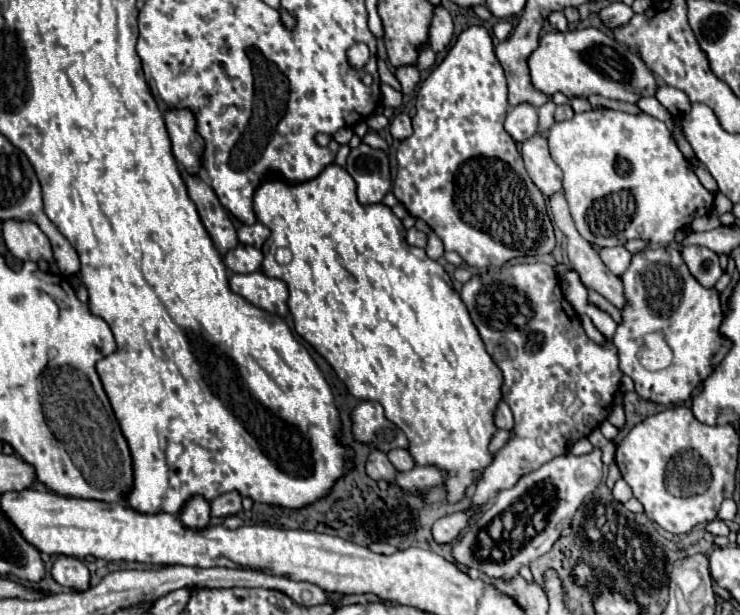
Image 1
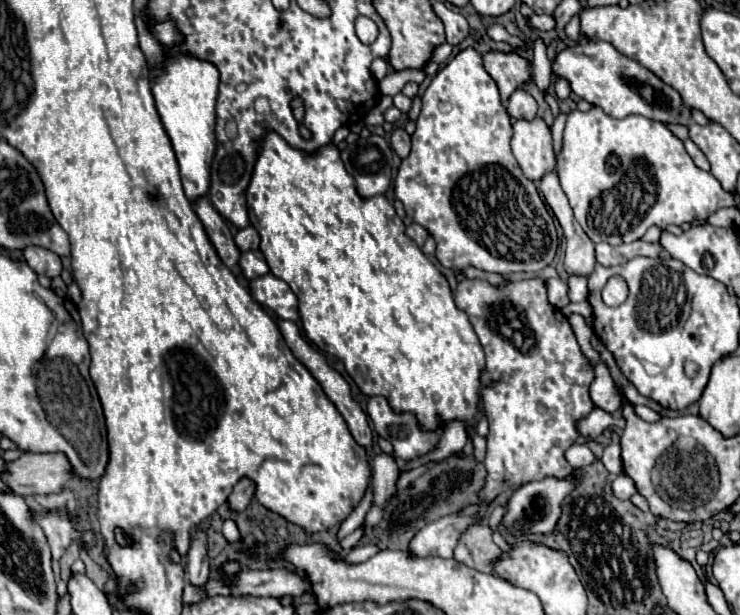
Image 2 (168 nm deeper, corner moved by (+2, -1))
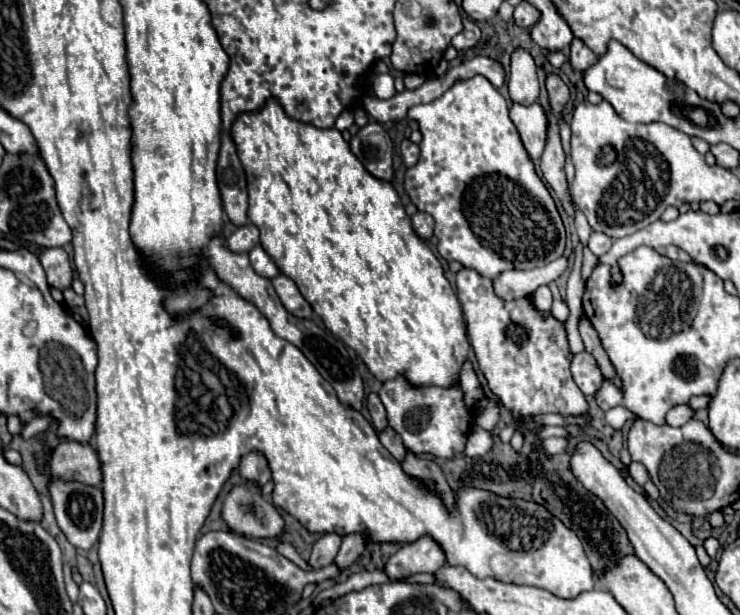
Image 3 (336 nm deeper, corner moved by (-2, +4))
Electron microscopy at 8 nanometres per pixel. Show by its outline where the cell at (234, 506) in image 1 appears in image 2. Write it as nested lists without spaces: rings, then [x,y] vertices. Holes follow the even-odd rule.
[[[242,479],[232,489],[232,493],[228,497],[228,507],[232,511],[244,511],[252,497],[254,497],[254,483],[250,479]]]

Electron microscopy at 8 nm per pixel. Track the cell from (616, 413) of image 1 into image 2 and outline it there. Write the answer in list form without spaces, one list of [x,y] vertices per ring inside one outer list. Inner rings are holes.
[[[611,431],[612,443],[604,449],[604,455],[602,455],[602,463],[604,467],[614,473],[614,475],[620,475],[622,473],[622,461],[620,461],[620,436]]]

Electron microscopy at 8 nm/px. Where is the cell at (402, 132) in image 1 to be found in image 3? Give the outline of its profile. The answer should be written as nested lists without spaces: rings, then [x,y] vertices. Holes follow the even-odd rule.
[[[404,140],[404,142],[402,142],[400,152],[402,152],[402,160],[404,160],[404,164],[406,164],[408,168],[412,168],[412,166],[418,162],[418,158],[420,158],[418,146],[416,146],[414,142],[410,142],[410,140]]]

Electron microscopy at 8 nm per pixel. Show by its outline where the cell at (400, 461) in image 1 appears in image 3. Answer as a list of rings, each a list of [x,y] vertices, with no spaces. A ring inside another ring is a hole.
[[[370,392],[368,396],[366,396],[366,406],[368,406],[368,412],[370,412],[370,416],[372,416],[372,424],[374,424],[374,428],[376,430],[384,430],[386,428],[386,410],[384,410],[384,406],[382,406],[382,402],[380,402],[380,398],[378,398],[378,394],[376,392]]]

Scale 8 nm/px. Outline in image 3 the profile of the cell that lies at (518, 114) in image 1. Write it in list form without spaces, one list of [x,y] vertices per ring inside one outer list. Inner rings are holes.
[[[516,48],[510,56],[510,98],[518,104],[534,104],[538,98],[536,64],[524,48]]]

